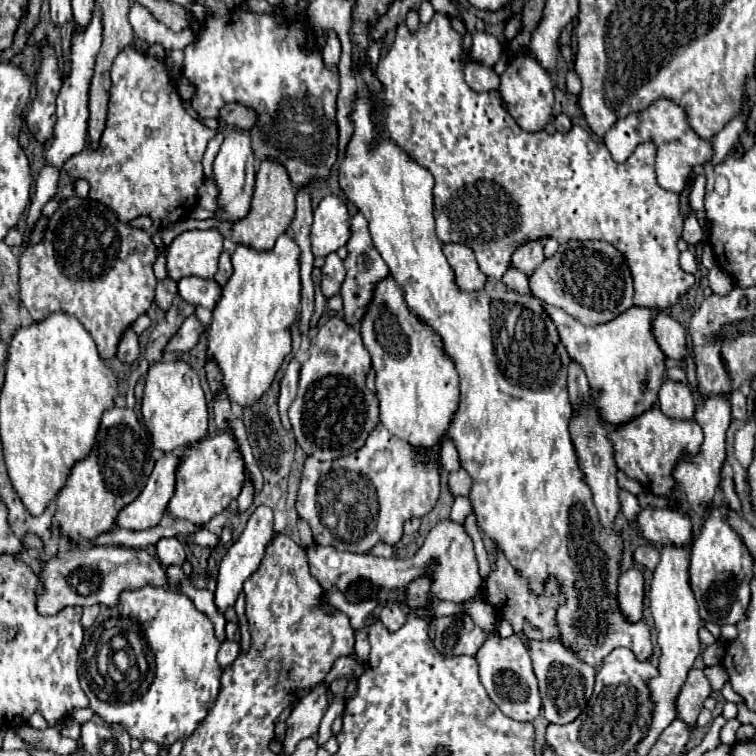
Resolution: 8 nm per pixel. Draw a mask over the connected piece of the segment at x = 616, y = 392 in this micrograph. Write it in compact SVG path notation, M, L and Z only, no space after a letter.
M544 304L544 310L556 324L560 340L566 346L568 354L582 364L590 388L594 390L596 406L606 422L628 422L628 418L640 416L656 404L666 370L666 356L652 334L652 322L658 310L632 306L618 318L598 326L584 326L568 316L564 310L550 304Z

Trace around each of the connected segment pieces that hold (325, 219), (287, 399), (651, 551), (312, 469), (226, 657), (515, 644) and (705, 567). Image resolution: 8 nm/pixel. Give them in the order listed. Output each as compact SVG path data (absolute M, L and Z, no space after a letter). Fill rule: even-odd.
M326 196L314 210L312 224L312 252L314 256L328 256L350 238L350 216L346 204L336 196Z
M290 360L284 378L280 382L280 398L278 398L278 410L280 410L280 418L282 418L282 426L286 430L290 430L290 420L288 420L288 408L296 398L296 390L298 390L298 374L300 374L300 362L298 360Z
M644 544L644 546L636 548L634 560L636 560L638 564L642 564L644 568L654 570L654 568L658 566L658 562L660 562L660 552L658 552L652 544Z
M382 424L376 426L376 430L368 436L368 442L338 460L332 460L326 468L320 460L308 456L302 472L302 482L298 490L296 510L302 520L306 520L312 528L316 544L328 544L334 546L340 552L354 552L354 554L366 554L370 552L378 542L394 546L402 538L402 524L408 518L422 518L426 512L430 512L440 494L440 474L438 474L438 452L416 452L412 446L402 442L400 438L392 436ZM366 482L370 482L376 490L376 494L366 494Z
M224 640L222 646L220 646L220 650L218 650L218 662L220 662L220 666L222 668L230 666L236 660L238 654L240 654L240 644L232 642L232 640Z
M442 600L440 604L436 604L430 610L430 616L438 618L438 616L448 616L450 612L458 612L458 610L466 610L474 622L486 632L486 640L480 646L480 650L476 652L476 660L478 660L478 668L480 668L480 682L484 684L490 700L510 718L520 720L520 722L532 722L532 718L538 716L540 712L540 694L538 694L538 682L536 676L532 672L532 662L530 662L530 654L524 646L524 642L512 634L510 638L502 638L496 630L496 612L494 608L484 602L472 602L466 606L456 606L454 602L446 602Z
M714 506L714 510L708 514L704 526L694 538L688 568L690 588L696 596L700 618L704 622L714 622L720 626L738 624L746 618L746 610L750 604L750 580L754 576L750 552L740 536L728 526L724 516L724 506Z

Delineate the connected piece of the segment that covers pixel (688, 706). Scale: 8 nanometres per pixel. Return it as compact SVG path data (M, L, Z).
M690 670L688 672L688 678L684 682L684 686L680 688L680 694L678 694L678 700L676 700L676 708L678 708L678 716L690 726L694 728L696 726L696 720L698 720L698 714L702 710L702 704L704 700L712 694L712 688L710 688L710 682L708 678L704 676L702 670Z

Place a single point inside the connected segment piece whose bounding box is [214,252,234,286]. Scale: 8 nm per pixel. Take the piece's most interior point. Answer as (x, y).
(225, 270)

